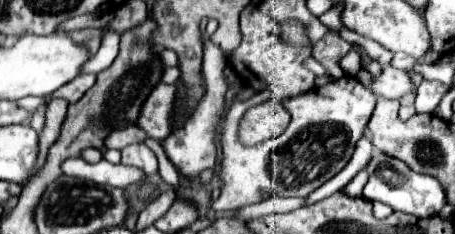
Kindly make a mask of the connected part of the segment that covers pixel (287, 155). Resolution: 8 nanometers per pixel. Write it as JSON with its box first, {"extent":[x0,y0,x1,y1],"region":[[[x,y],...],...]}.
{"extent":[210,76,374,212],"region":[[[344,76],[340,80],[334,80],[322,88],[314,88],[302,96],[294,96],[290,100],[286,100],[284,108],[290,112],[290,124],[286,128],[286,132],[282,132],[278,138],[266,140],[258,146],[244,146],[238,140],[238,130],[240,130],[240,120],[244,116],[244,112],[256,104],[262,104],[270,98],[270,92],[258,92],[254,94],[250,100],[236,100],[228,112],[228,120],[226,126],[222,128],[222,152],[224,158],[221,161],[220,180],[226,182],[222,184],[222,191],[218,198],[210,200],[210,208],[214,212],[236,212],[248,204],[256,204],[262,202],[270,196],[308,196],[312,194],[318,186],[322,186],[324,182],[328,182],[330,178],[334,178],[350,160],[356,142],[364,136],[366,124],[372,116],[374,110],[374,94],[370,90],[366,90],[354,76]]]}

